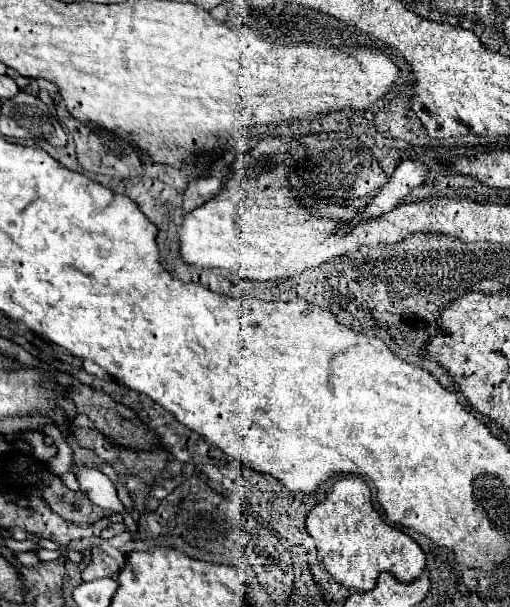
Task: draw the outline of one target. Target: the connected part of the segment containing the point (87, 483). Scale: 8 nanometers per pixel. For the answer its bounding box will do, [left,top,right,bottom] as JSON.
[71,464,137,530]

